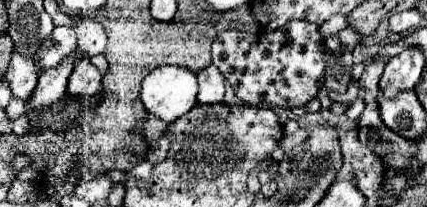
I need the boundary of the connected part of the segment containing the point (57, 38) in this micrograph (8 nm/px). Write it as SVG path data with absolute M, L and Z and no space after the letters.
M55 27L53 33L41 43L41 49L37 51L37 61L43 69L59 65L77 43L75 27Z

